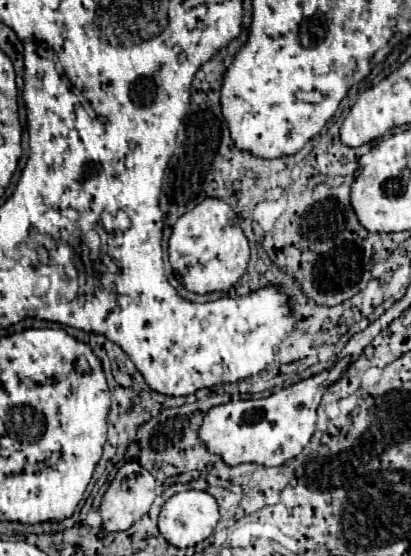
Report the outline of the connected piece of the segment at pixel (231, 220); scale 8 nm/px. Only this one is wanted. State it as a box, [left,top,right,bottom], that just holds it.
[169,198,249,294]

